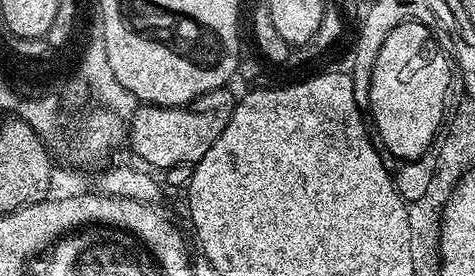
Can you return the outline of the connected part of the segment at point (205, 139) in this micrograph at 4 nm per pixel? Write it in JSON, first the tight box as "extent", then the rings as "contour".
{"extent":[127,87,235,169],"contour":[[[226,87],[216,88],[183,106],[164,108],[158,104],[141,104],[134,110],[133,117],[128,117],[127,144],[133,147],[142,165],[150,164],[145,165],[150,169],[198,164],[203,154],[211,150],[215,138],[223,134],[227,122],[231,122],[234,107],[235,101]]]}

